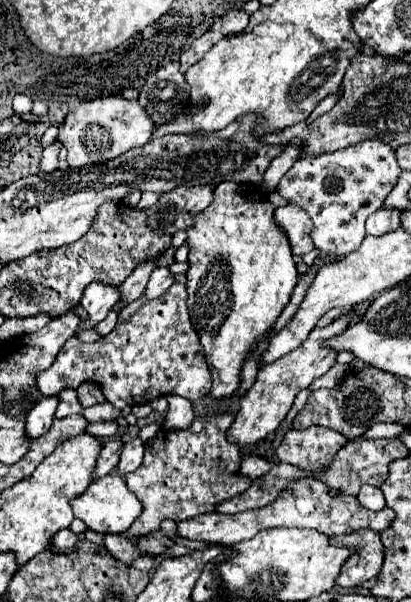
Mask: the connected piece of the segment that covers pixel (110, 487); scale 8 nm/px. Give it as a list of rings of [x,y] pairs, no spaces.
[[[116,472],[104,476],[104,478],[98,478],[94,480],[80,496],[76,496],[72,500],[72,510],[74,510],[74,516],[78,520],[82,520],[90,530],[96,530],[96,532],[102,532],[102,534],[120,534],[120,532],[126,532],[134,518],[140,516],[142,512],[142,504],[140,500],[128,490],[124,478]]]

